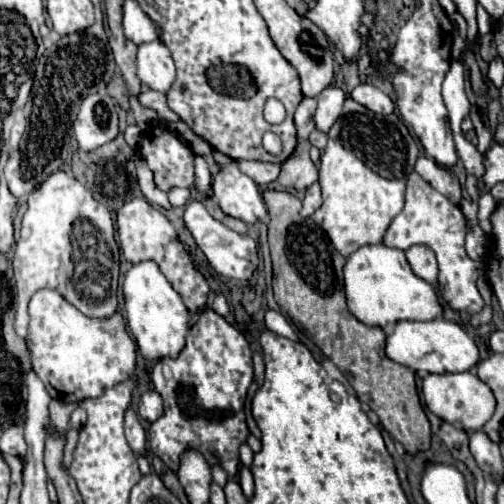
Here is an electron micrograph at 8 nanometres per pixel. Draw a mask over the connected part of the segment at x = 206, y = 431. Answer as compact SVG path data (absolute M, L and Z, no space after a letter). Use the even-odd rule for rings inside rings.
M207 308L201 312L199 320L191 326L187 344L185 344L183 352L179 354L179 358L175 358L175 360L165 358L165 360L155 362L153 372L151 372L151 382L153 382L155 392L161 394L161 398L165 402L165 414L161 416L161 420L155 420L151 424L149 444L151 444L153 454L159 456L173 472L179 470L181 454L185 450L199 450L209 466L221 464L221 468L229 474L229 478L233 478L239 472L239 466L241 466L239 446L245 444L247 436L249 436L249 428L245 422L245 398L247 398L247 390L253 382L251 356L253 356L253 350L251 350L247 338L243 336L243 332L239 332L225 318L221 318L211 308ZM191 364L205 364L205 382L203 382L203 372L201 372L203 368L191 366Z

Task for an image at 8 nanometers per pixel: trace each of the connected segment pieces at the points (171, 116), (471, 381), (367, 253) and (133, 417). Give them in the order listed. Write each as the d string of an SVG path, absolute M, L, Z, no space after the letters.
M143 90L143 92L139 94L139 102L141 102L141 106L155 110L155 112L159 114L159 118L163 118L163 120L167 120L167 122L179 122L179 116L177 116L173 110L169 110L167 98L165 98L163 92Z
M471 372L461 374L429 374L423 380L423 396L427 408L439 416L441 420L449 422L455 428L461 428L465 432L477 432L483 428L483 424L493 416L495 412L495 396L491 388L481 382Z
M363 246L347 258L345 294L351 314L367 326L387 328L401 320L435 320L443 314L443 306L435 288L413 274L405 252L389 246Z
M129 406L125 410L125 436L127 436L127 442L133 448L135 456L145 454L145 430L143 430L133 406Z

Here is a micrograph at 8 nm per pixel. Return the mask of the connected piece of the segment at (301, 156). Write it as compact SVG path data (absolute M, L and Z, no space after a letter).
M295 148L295 152L283 162L277 182L285 188L305 190L317 182L317 166L309 158L309 148Z

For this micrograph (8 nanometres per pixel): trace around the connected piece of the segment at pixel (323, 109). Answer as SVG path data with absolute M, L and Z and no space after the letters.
M327 86L317 96L317 102L319 102L319 106L317 106L317 114L315 114L315 124L323 132L329 132L329 128L341 116L343 102L345 102L345 92L337 86Z

